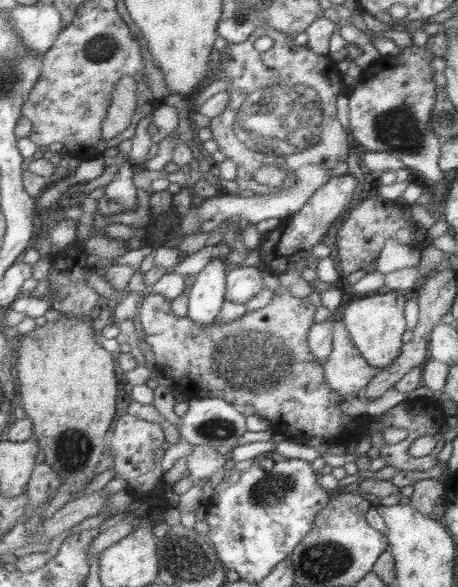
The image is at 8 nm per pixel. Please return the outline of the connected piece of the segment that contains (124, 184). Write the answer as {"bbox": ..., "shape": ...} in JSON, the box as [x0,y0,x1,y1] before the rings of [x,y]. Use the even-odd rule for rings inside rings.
{"bbox":[104,160,138,207],"shape":[[[130,160],[120,164],[116,177],[104,187],[105,196],[110,201],[121,203],[124,207],[134,207],[138,203],[138,187],[132,180],[135,166]]]}

